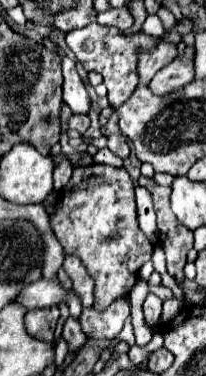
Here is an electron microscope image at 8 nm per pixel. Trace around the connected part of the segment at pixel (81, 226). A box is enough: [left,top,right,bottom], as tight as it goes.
[51,165,153,311]

